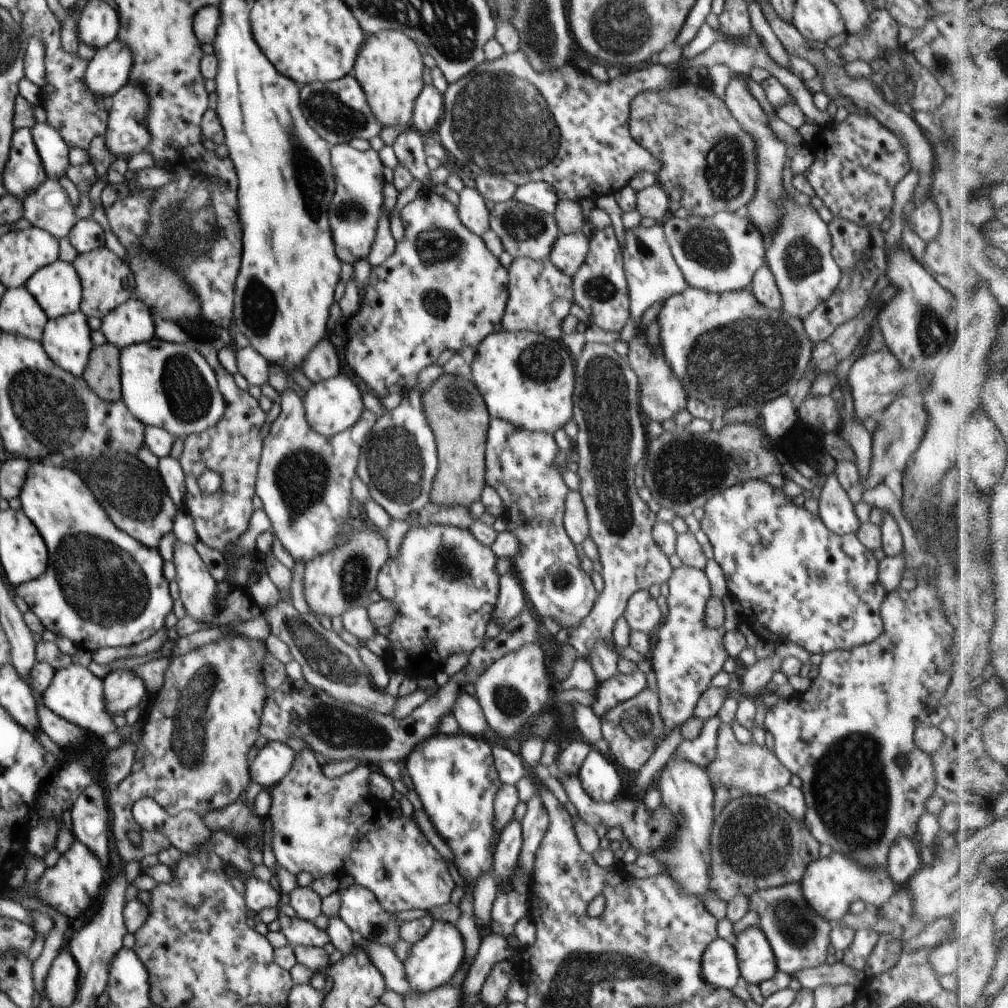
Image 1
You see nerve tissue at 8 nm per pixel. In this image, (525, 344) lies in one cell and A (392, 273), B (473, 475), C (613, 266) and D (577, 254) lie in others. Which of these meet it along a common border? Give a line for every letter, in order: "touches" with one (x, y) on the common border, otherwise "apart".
A: touches (486, 336)
B: touches (481, 397)
C: apart
D: apart

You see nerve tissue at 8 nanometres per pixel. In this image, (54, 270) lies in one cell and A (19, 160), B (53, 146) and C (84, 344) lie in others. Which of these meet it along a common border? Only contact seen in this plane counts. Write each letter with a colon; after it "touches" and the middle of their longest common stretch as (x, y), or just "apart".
A: apart
B: apart
C: touches (64, 314)

